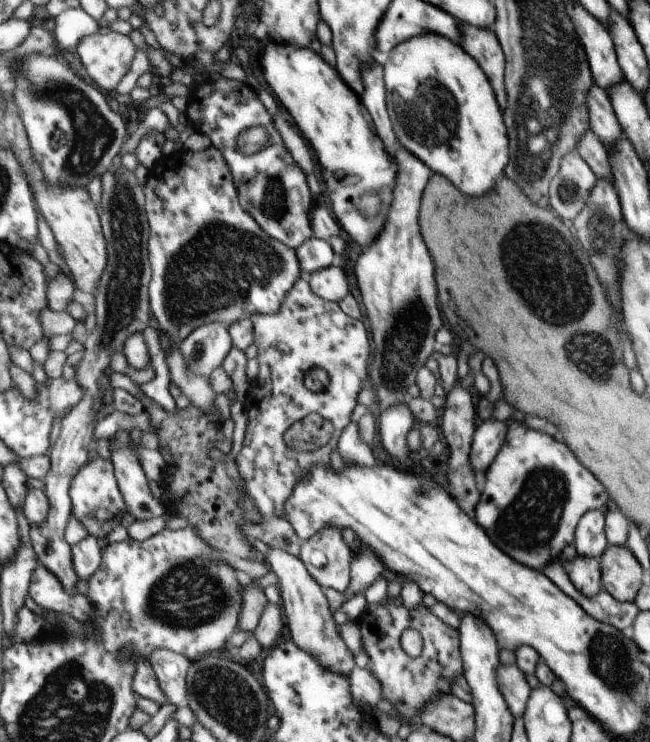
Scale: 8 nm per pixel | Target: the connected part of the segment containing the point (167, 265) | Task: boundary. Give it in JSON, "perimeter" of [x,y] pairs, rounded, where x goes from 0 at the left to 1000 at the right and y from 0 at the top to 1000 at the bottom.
{"perimeter":[[[328,194],[320,201],[305,206],[283,201],[266,202],[265,206],[248,210],[238,218],[238,224],[232,224],[226,229],[226,235],[225,247],[220,251],[223,286],[226,286],[226,296],[229,296],[229,307],[232,307],[229,340],[226,342],[232,344],[234,363],[237,364],[232,379],[232,418],[237,418],[243,445],[252,447],[266,465],[275,461],[280,466],[282,458],[291,456],[303,441],[335,434],[335,431],[328,431],[328,423],[374,423],[374,426],[382,427],[386,425],[426,423],[432,416],[434,407],[438,406],[440,396],[460,377],[458,345],[454,342],[454,336],[411,318],[403,311],[403,306],[392,299],[392,295],[386,294],[386,290],[372,282],[372,276],[366,272],[366,261],[358,248],[360,243],[354,233],[352,220],[348,217],[342,202],[337,202]]]}

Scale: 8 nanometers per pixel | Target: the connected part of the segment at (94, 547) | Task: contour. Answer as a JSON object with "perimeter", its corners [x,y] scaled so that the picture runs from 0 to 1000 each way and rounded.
{"perimeter":[[[137,720],[111,736],[111,753],[122,779],[137,783],[158,757],[157,739],[146,724]]]}

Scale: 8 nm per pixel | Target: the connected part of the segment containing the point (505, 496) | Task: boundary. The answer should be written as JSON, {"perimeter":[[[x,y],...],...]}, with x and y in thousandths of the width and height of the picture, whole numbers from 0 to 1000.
{"perimeter":[[[786,566],[786,580],[778,582],[780,596],[768,605],[768,615],[755,623],[755,633],[746,636],[746,658],[731,685],[731,701],[786,752],[795,757],[832,768],[842,757],[854,755],[857,747],[874,733],[880,733],[889,702],[908,687],[923,686],[934,677],[928,655],[912,644],[912,639],[882,615],[882,609],[854,596],[845,585],[817,580],[795,566]]]}

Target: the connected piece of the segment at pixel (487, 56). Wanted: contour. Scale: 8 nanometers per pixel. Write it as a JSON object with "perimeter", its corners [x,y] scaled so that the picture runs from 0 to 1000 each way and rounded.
{"perimeter":[[[715,31],[706,32],[706,40],[709,40],[709,51],[705,59],[738,90],[743,89],[743,97],[749,100],[749,105],[755,105],[755,116],[762,116],[762,127],[768,127],[768,137],[774,135],[774,140],[768,143],[777,146],[777,119],[774,119],[777,84],[758,43]]]}

